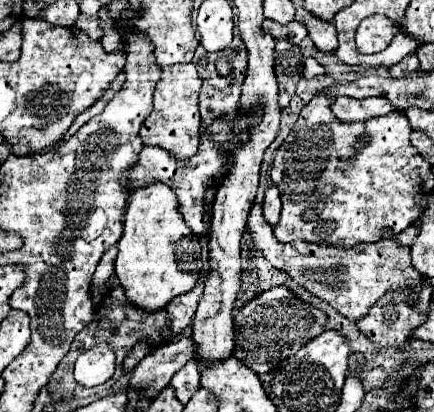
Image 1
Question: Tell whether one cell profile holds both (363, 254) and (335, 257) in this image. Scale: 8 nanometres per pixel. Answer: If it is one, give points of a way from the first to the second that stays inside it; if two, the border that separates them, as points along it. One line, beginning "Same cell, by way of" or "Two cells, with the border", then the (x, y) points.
Same cell, by way of (350, 258)

